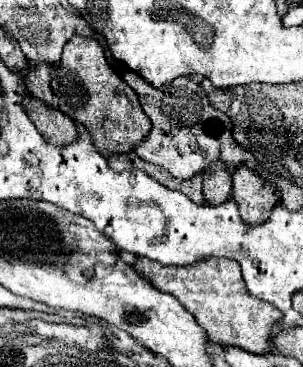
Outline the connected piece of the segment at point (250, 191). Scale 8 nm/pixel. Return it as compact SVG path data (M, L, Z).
M240 164L240 168L232 172L232 198L244 222L262 224L268 220L272 206L280 202L280 190L258 172L248 170L246 164Z

